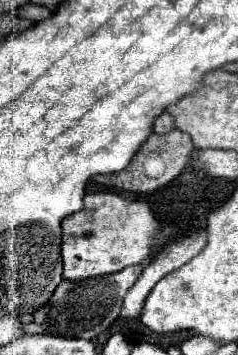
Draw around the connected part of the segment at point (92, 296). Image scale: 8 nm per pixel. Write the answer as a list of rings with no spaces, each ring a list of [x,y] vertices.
[[[132,265],[112,275],[102,275],[72,283],[62,281],[54,291],[54,297],[50,297],[48,301],[50,309],[46,309],[46,305],[38,309],[34,313],[34,321],[30,325],[24,325],[22,329],[24,333],[50,333],[70,339],[94,339],[116,321],[122,307],[122,299],[126,291],[136,283],[140,273],[142,273],[142,265]]]

